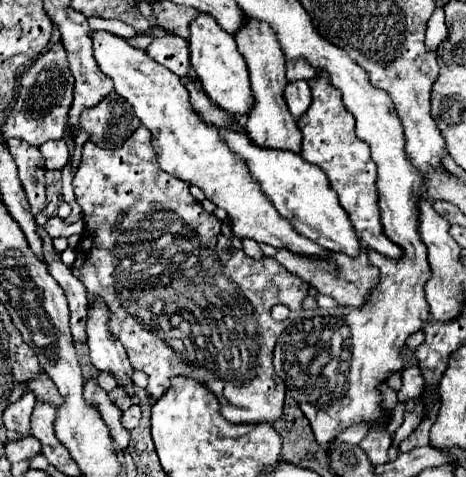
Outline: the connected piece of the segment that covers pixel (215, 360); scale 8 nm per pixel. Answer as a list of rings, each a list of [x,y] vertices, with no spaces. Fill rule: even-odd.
[[[138,127],[136,133],[134,133],[122,147],[112,149],[112,151],[102,151],[102,149],[96,147],[92,141],[86,141],[84,147],[82,147],[80,165],[78,165],[76,175],[74,175],[74,193],[76,193],[76,201],[78,201],[78,205],[82,207],[82,217],[84,217],[84,223],[86,223],[86,233],[84,233],[86,245],[78,245],[78,247],[76,247],[76,261],[72,263],[72,275],[78,277],[78,279],[84,283],[84,287],[86,287],[86,291],[88,291],[88,301],[102,299],[102,301],[106,303],[106,307],[108,307],[108,311],[110,311],[110,323],[108,323],[108,327],[110,327],[112,335],[126,347],[126,353],[128,353],[128,359],[130,359],[132,367],[134,367],[136,371],[144,371],[144,373],[148,375],[148,391],[150,391],[150,395],[154,395],[156,399],[160,399],[160,397],[170,389],[174,377],[192,377],[194,381],[198,381],[198,383],[202,383],[204,387],[208,387],[208,389],[222,401],[222,415],[224,415],[224,419],[228,419],[230,423],[236,423],[236,425],[276,423],[276,421],[282,417],[282,411],[284,411],[286,385],[284,385],[284,381],[276,375],[276,371],[274,371],[274,367],[272,367],[272,351],[274,351],[274,345],[276,345],[280,333],[286,329],[288,321],[282,321],[282,323],[274,321],[274,319],[270,317],[270,309],[272,309],[272,305],[276,305],[276,303],[284,303],[284,305],[288,305],[290,311],[292,311],[290,317],[300,315],[300,313],[302,313],[302,301],[306,299],[306,295],[308,295],[308,291],[310,291],[310,285],[308,285],[306,281],[302,283],[302,279],[296,277],[296,275],[288,275],[288,271],[284,271],[284,267],[282,267],[274,257],[262,257],[262,259],[256,261],[256,259],[248,257],[242,249],[232,247],[230,237],[226,237],[226,235],[222,233],[222,221],[220,221],[214,213],[204,211],[204,207],[190,195],[188,187],[190,187],[190,185],[188,185],[186,181],[180,181],[180,179],[176,179],[176,177],[172,177],[172,175],[168,175],[166,171],[160,169],[160,165],[158,165],[158,161],[156,161],[156,155],[154,155],[154,149],[152,149],[152,143],[150,143],[150,133],[148,133],[146,127]],[[122,209],[144,209],[144,215],[142,215],[142,217],[136,217],[136,219],[132,219],[132,221],[122,221],[122,223],[116,227],[118,215],[120,215]],[[158,303],[164,303],[164,305],[174,303],[174,307],[176,307],[178,311],[184,311],[184,315],[188,315],[188,317],[184,317],[184,319],[188,319],[188,323],[180,323],[180,325],[178,325],[178,327],[180,327],[180,333],[176,333],[178,337],[174,337],[174,335],[172,335],[172,337],[170,337],[170,335],[166,337],[162,331],[156,331],[156,329],[152,327],[152,321],[150,321],[150,319],[154,317],[152,305],[158,305]],[[144,309],[148,309],[146,315],[142,315]]]

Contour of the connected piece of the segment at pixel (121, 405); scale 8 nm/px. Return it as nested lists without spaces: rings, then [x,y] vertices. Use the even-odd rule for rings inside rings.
[[[118,387],[114,389],[114,391],[110,391],[108,393],[110,395],[110,401],[120,409],[120,411],[126,411],[130,405],[132,405],[132,399],[130,399],[130,395],[124,395]]]

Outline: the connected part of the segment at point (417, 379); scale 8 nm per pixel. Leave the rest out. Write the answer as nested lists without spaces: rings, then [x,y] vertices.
[[[410,365],[402,371],[402,387],[397,392],[399,402],[420,396],[424,391],[424,378],[417,365]]]

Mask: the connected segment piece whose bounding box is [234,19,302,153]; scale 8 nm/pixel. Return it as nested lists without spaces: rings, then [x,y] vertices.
[[[252,19],[240,35],[234,37],[238,51],[244,55],[250,71],[250,89],[254,95],[254,105],[246,115],[246,129],[260,147],[282,147],[294,153],[300,153],[300,143],[302,135],[296,125],[296,119],[292,119],[286,101],[284,101],[284,89],[288,85],[286,81],[286,71],[284,71],[284,53],[280,51],[280,45],[276,43],[276,35],[272,35],[272,29],[264,21]]]

